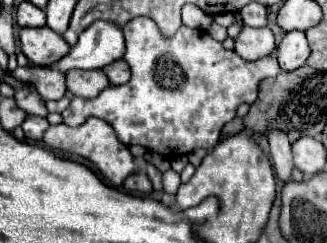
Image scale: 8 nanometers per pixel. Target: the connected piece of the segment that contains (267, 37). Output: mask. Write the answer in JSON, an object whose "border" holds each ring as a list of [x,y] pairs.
{"border":[[[243,25],[241,33],[235,39],[235,51],[247,61],[261,59],[269,55],[273,49],[275,49],[275,39],[269,27]]]}

